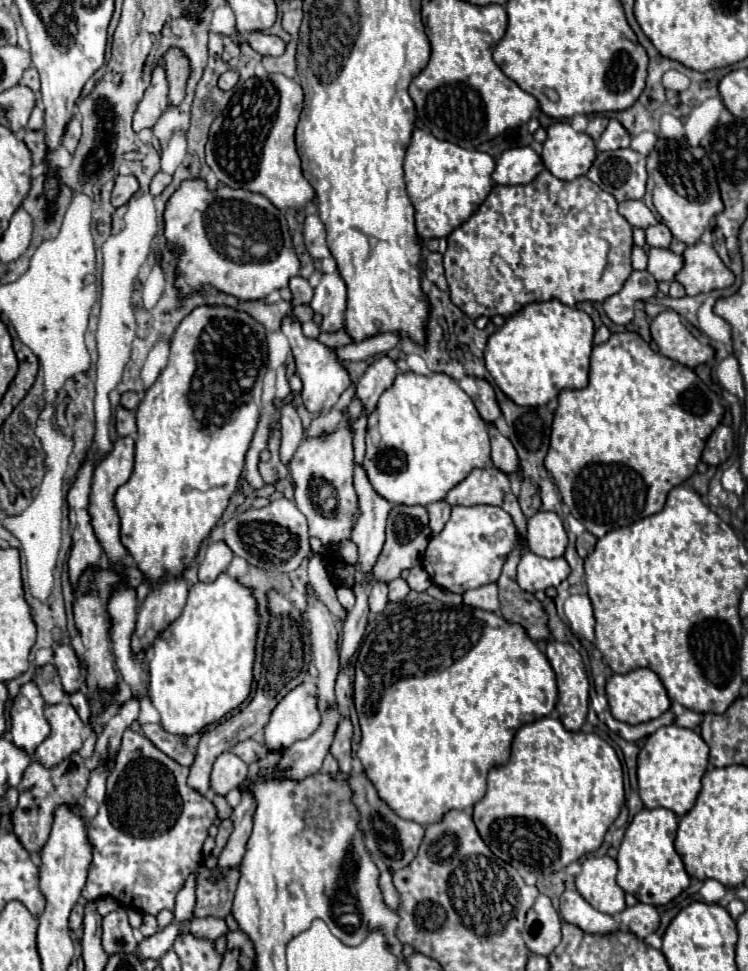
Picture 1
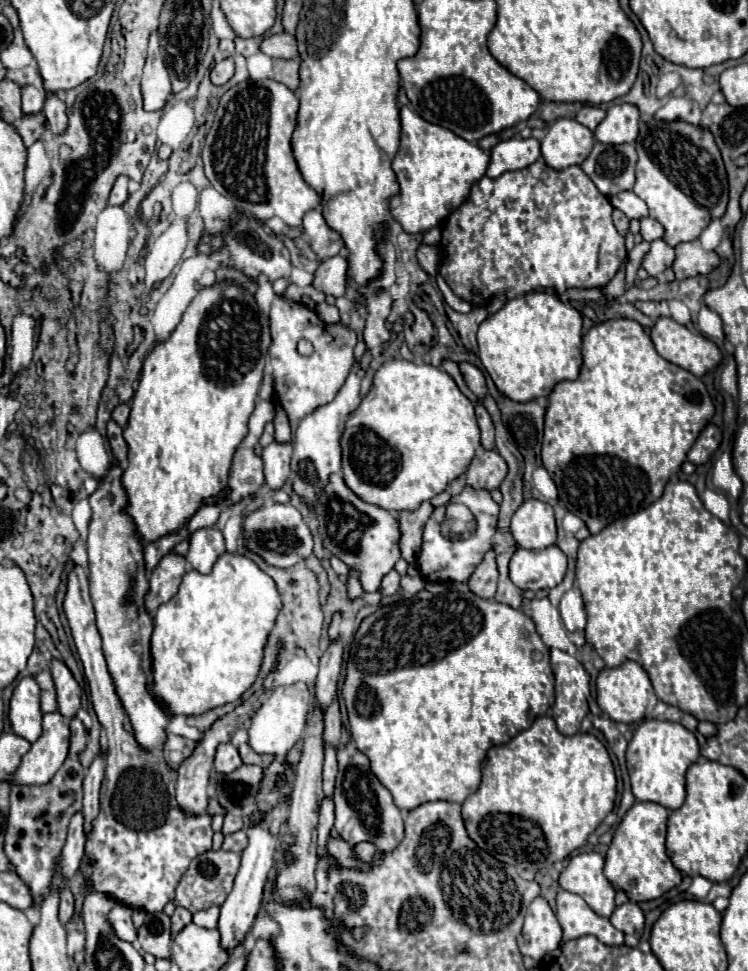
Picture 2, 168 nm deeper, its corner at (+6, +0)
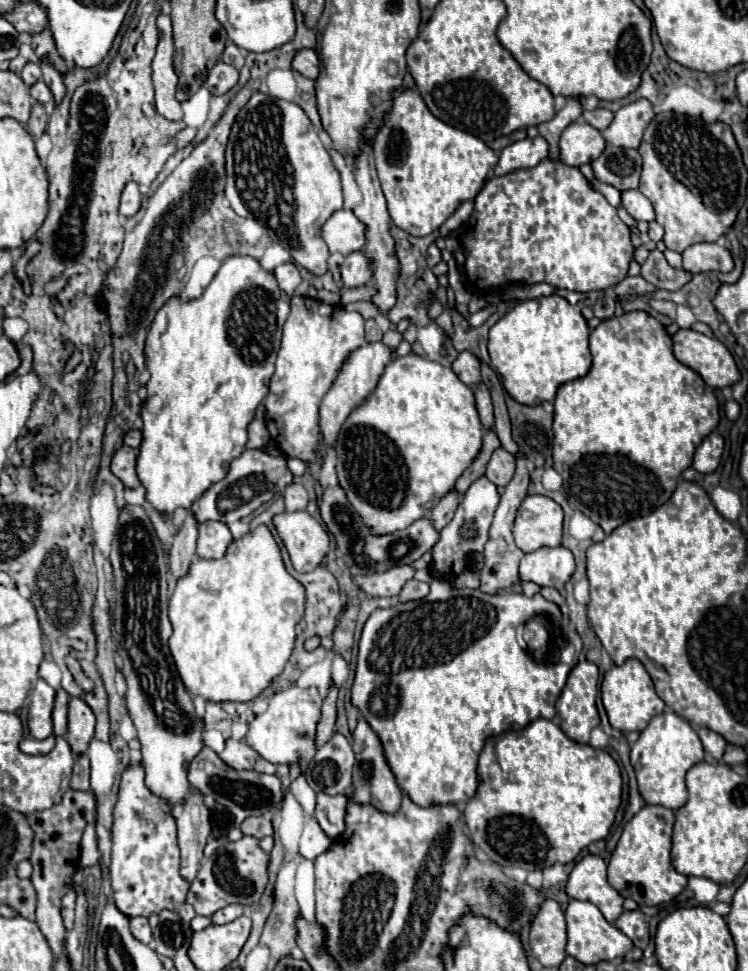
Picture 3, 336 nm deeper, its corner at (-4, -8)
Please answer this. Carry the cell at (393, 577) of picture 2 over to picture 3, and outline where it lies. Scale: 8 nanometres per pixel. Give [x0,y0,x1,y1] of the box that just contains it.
[354,566,414,598]

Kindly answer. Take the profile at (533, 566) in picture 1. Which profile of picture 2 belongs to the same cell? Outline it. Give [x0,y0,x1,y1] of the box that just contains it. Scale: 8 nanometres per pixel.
[510,548,566,590]

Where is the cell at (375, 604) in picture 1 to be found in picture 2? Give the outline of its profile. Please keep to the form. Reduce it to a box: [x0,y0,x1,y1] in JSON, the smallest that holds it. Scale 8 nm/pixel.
[316,472,400,592]

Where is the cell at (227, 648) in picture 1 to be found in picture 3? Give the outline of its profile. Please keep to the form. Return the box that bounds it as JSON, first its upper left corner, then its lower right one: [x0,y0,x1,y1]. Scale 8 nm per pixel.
[168,526,302,704]

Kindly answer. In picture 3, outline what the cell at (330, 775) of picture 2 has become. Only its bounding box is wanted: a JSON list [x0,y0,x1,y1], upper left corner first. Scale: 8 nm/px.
[316,794,348,838]

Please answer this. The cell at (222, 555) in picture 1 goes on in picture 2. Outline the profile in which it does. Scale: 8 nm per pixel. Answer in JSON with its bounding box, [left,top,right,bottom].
[186,528,226,574]

